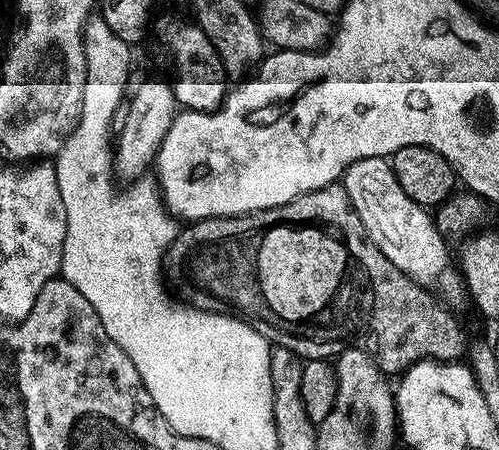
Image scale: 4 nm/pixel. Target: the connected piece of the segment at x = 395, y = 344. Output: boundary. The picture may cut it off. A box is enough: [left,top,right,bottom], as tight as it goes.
[337,185,467,376]

